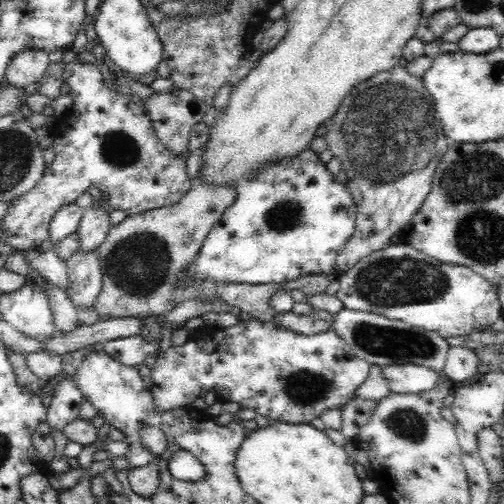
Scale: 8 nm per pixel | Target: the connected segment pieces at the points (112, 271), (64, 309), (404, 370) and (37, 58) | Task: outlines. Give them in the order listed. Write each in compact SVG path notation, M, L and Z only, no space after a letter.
M197 182L178 202L128 215L117 225L111 225L108 236L97 248L96 253L100 273L102 273L102 286L94 303L94 310L96 310L99 320L135 318L141 324L140 335L144 339L156 340L162 338L161 332L165 329L166 316L176 306L195 300L200 304L223 302L232 308L238 308L240 312L248 312L250 314L249 320L271 322L271 318L276 314L269 309L269 298L280 290L280 285L253 285L230 281L210 281L210 279L198 280L194 275L188 275L191 267L197 262L204 239L234 197L235 192L231 187Z
M42 281L40 284L48 295L55 330L64 333L74 332L82 324L78 321L78 314L71 305L68 295L64 290L47 284L47 282Z
M408 363L386 366L384 375L388 379L390 392L409 393L412 391L414 394L420 394L420 392L429 391L433 386L436 386L442 373L432 367Z
M25 51L6 70L5 80L9 86L16 90L30 91L32 86L37 85L42 76L49 68L50 60L46 53L36 51Z

